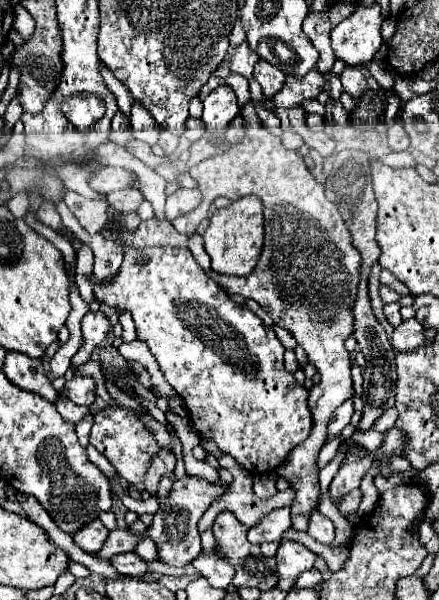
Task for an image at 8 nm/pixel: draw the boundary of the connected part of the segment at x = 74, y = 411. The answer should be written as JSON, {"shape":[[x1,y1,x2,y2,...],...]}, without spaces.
{"shape":[[58,392,58,398,56,398,56,408,58,408,58,412,62,414,62,418,70,420,72,424,80,422,80,420,88,414,88,408,86,408,86,406,76,406,76,404,70,402,68,398,64,398,60,392]]}

